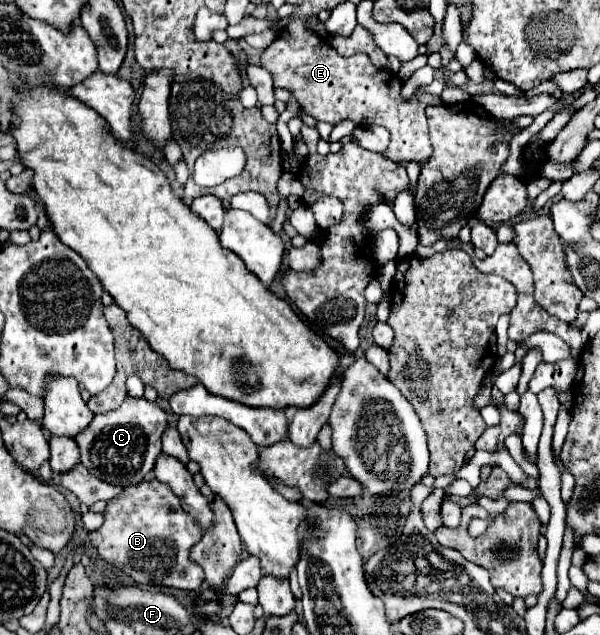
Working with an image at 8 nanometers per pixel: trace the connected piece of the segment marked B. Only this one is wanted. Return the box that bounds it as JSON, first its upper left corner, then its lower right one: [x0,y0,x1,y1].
[91,480,204,590]

